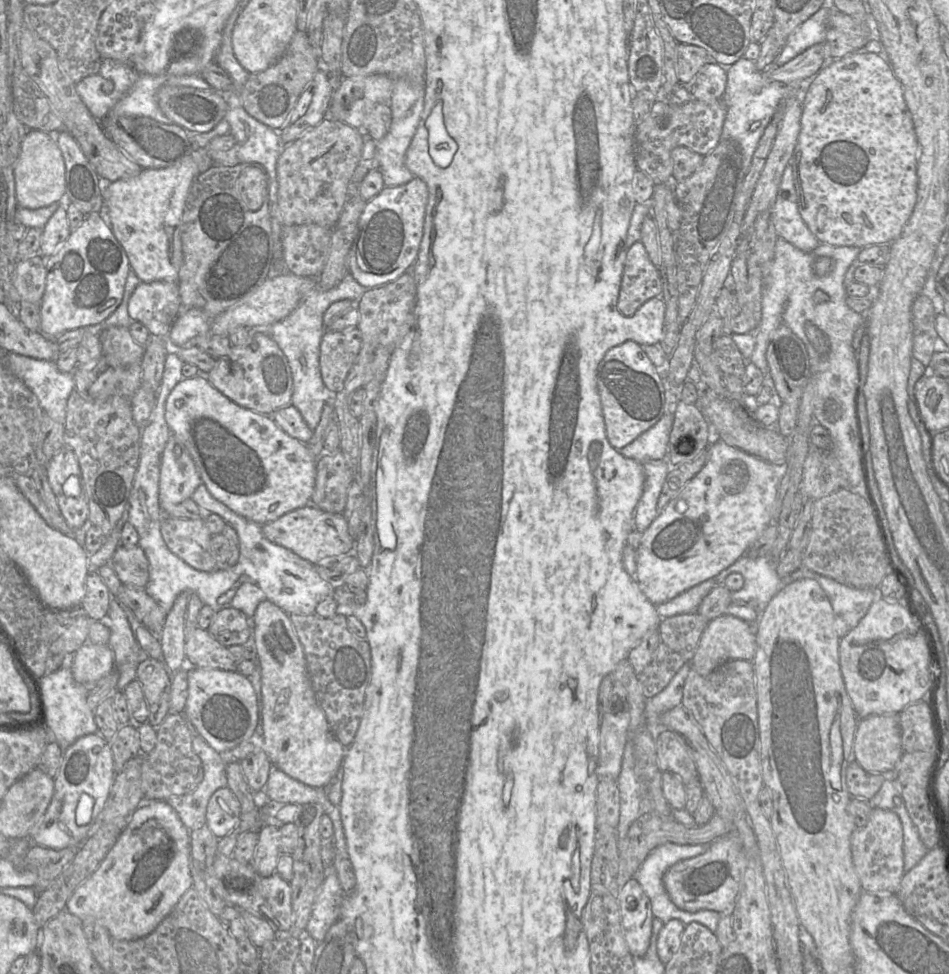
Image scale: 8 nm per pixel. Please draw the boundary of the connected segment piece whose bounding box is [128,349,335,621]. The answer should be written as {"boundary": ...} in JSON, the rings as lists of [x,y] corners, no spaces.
{"boundary":[[[174,349],[166,356],[162,380],[156,396],[154,408],[147,422],[140,428],[140,460],[129,496],[128,522],[136,529],[139,536],[138,545],[143,549],[149,562],[149,580],[145,586],[146,592],[165,612],[170,611],[180,593],[189,592],[196,594],[203,605],[208,605],[215,611],[219,611],[223,608],[235,608],[243,612],[250,621],[254,618],[257,606],[264,600],[272,602],[287,614],[303,616],[314,614],[317,605],[326,598],[333,596],[335,591],[328,582],[319,576],[315,565],[300,558],[291,550],[270,542],[263,534],[262,525],[235,513],[222,502],[215,499],[203,483],[196,488],[192,499],[203,512],[218,514],[227,524],[230,524],[235,529],[239,539],[239,558],[237,563],[229,568],[218,569],[213,572],[204,572],[192,568],[168,549],[161,535],[163,511],[159,504],[160,462],[162,452],[170,437],[170,429],[165,420],[166,399],[175,385],[183,378],[181,372],[183,363],[184,362],[177,354],[174,353]]]}

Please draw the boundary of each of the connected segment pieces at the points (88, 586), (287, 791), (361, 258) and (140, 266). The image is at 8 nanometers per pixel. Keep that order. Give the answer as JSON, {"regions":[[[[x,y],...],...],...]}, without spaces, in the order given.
{"regions":[[[[90,571],[85,582],[85,595],[81,607],[92,621],[104,621],[111,594],[98,571]]],[[[271,764],[264,792],[272,803],[305,805],[320,804],[333,824],[334,849],[337,854],[348,854],[340,809],[331,804],[324,788],[314,788],[295,780]]],[[[414,177],[406,184],[384,187],[366,203],[348,254],[348,272],[363,287],[374,288],[393,282],[411,270],[424,234],[427,184]]],[[[238,145],[226,152],[207,154],[199,151],[180,163],[165,168],[146,168],[137,175],[107,182],[103,192],[104,204],[108,211],[108,225],[116,239],[127,253],[130,267],[142,282],[177,281],[183,261],[181,225],[185,203],[195,179],[212,165],[234,166],[239,163]]]]}

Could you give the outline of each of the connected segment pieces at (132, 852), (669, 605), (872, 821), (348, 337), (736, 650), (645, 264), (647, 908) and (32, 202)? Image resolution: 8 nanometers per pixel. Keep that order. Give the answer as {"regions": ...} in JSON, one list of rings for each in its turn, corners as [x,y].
{"regions":[[[[165,800],[144,801],[98,868],[75,889],[65,909],[82,921],[93,917],[108,930],[112,940],[136,940],[152,933],[192,886],[190,831]]],[[[708,579],[679,594],[670,601],[656,605],[657,613],[662,619],[679,614],[696,613],[702,600],[716,586],[714,579]]],[[[872,809],[867,824],[856,827],[852,833],[850,847],[853,866],[862,891],[896,895],[904,875],[903,830],[899,817],[888,810]]],[[[358,327],[345,331],[326,330],[320,345],[320,368],[326,388],[339,392],[361,350]]],[[[722,615],[710,621],[691,660],[691,668],[698,674],[706,676],[721,664],[731,660],[753,661],[756,652],[756,636],[752,624],[732,615]]],[[[635,242],[626,249],[617,308],[622,315],[632,316],[646,301],[661,294],[659,269],[651,262],[642,242]]],[[[635,878],[621,886],[617,901],[623,934],[633,957],[646,954],[652,932],[652,907],[648,896]]],[[[38,130],[27,131],[21,143],[18,159],[14,164],[14,179],[19,207],[38,209],[57,202],[66,205],[69,203],[66,195],[65,161],[52,134]]]]}

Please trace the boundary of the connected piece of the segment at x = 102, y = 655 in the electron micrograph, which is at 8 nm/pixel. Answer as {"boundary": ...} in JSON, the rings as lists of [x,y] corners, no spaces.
{"boundary":[[[83,643],[71,656],[71,672],[74,679],[87,687],[96,684],[115,668],[114,653],[107,644]]]}

